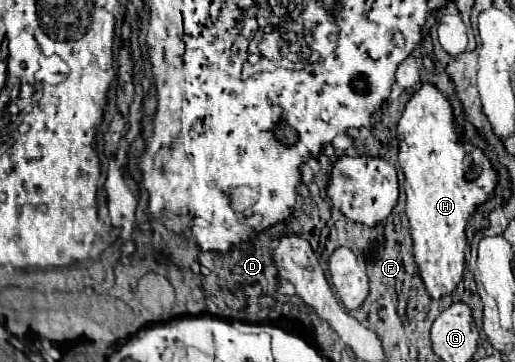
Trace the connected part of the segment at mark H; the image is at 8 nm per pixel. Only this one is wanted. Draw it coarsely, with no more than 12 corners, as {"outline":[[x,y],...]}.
{"outline":[[421,85],[397,123],[427,293],[463,279],[465,229],[499,173]]}

